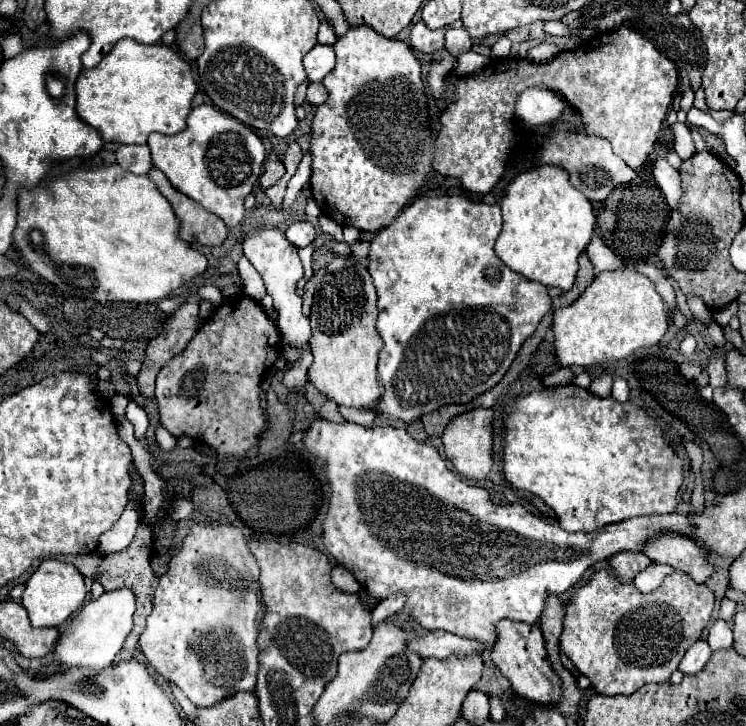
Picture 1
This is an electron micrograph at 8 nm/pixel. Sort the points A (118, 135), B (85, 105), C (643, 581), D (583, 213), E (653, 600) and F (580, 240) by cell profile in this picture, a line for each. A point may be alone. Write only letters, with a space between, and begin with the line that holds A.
A B
C
D F
E

